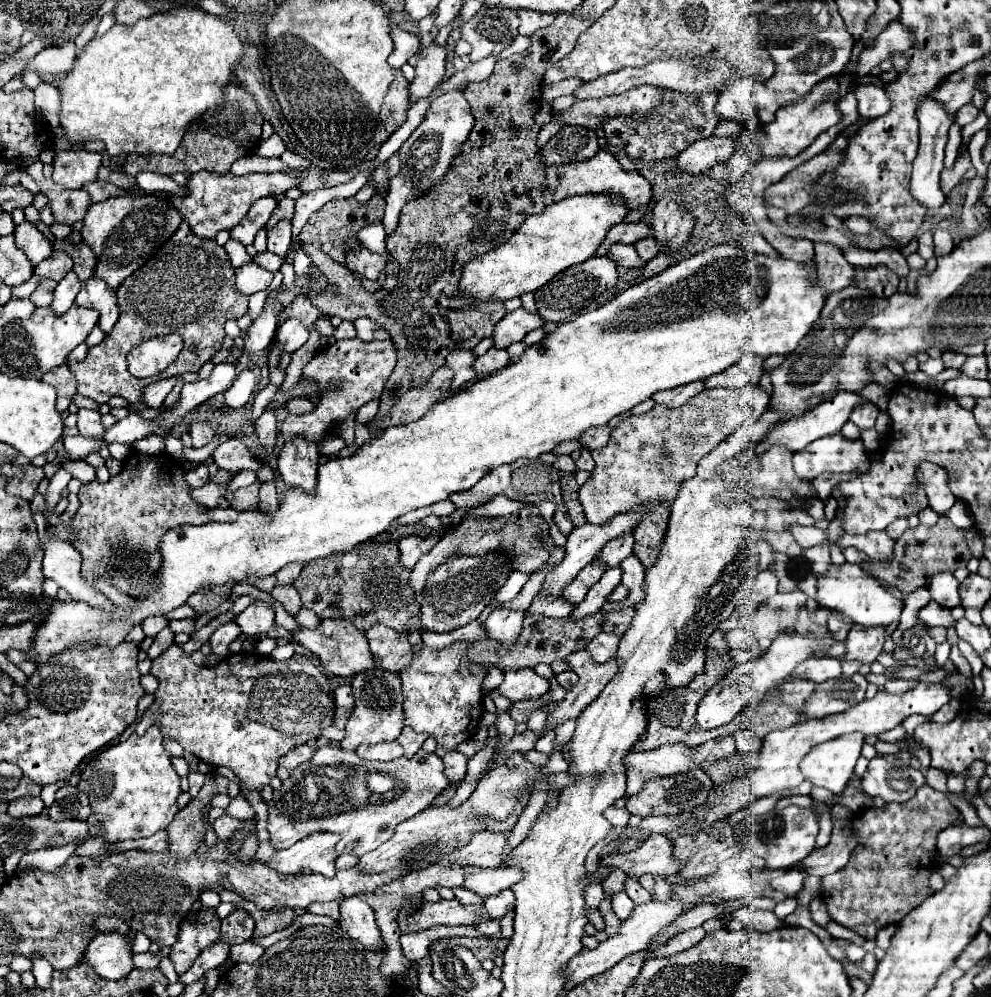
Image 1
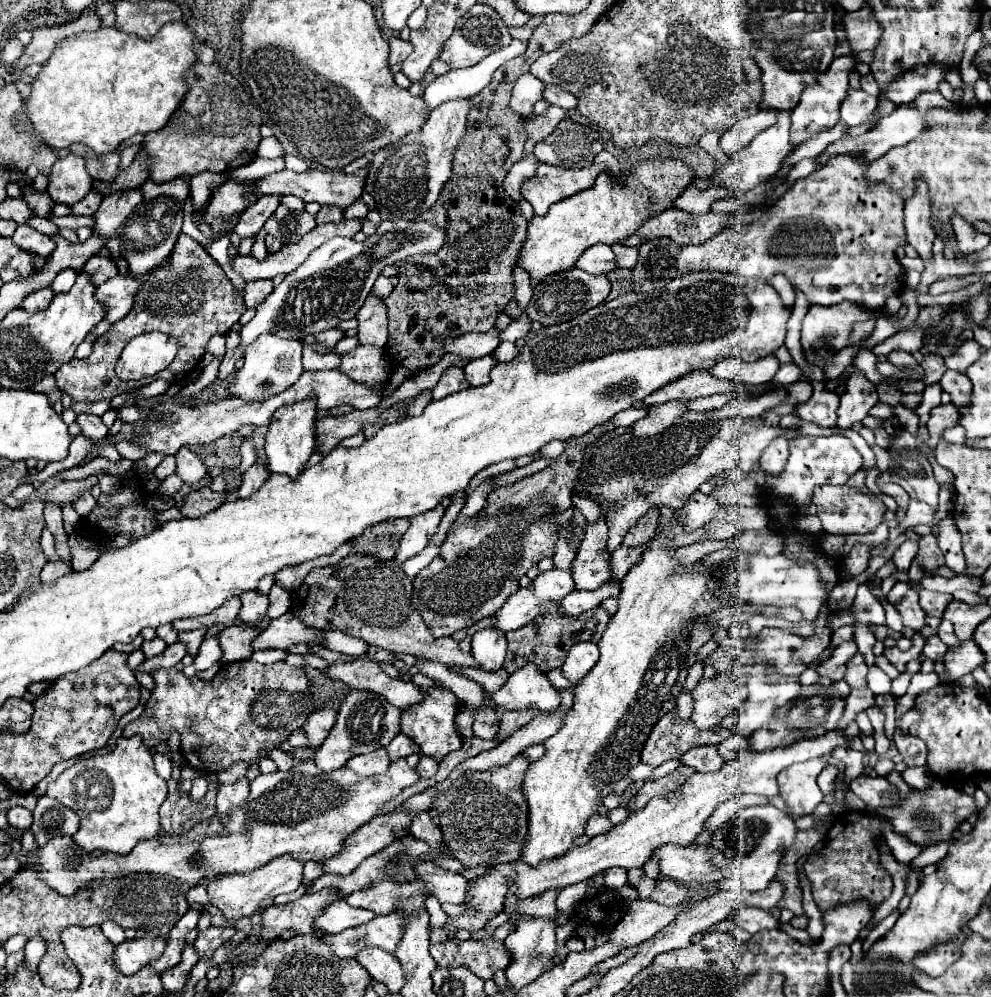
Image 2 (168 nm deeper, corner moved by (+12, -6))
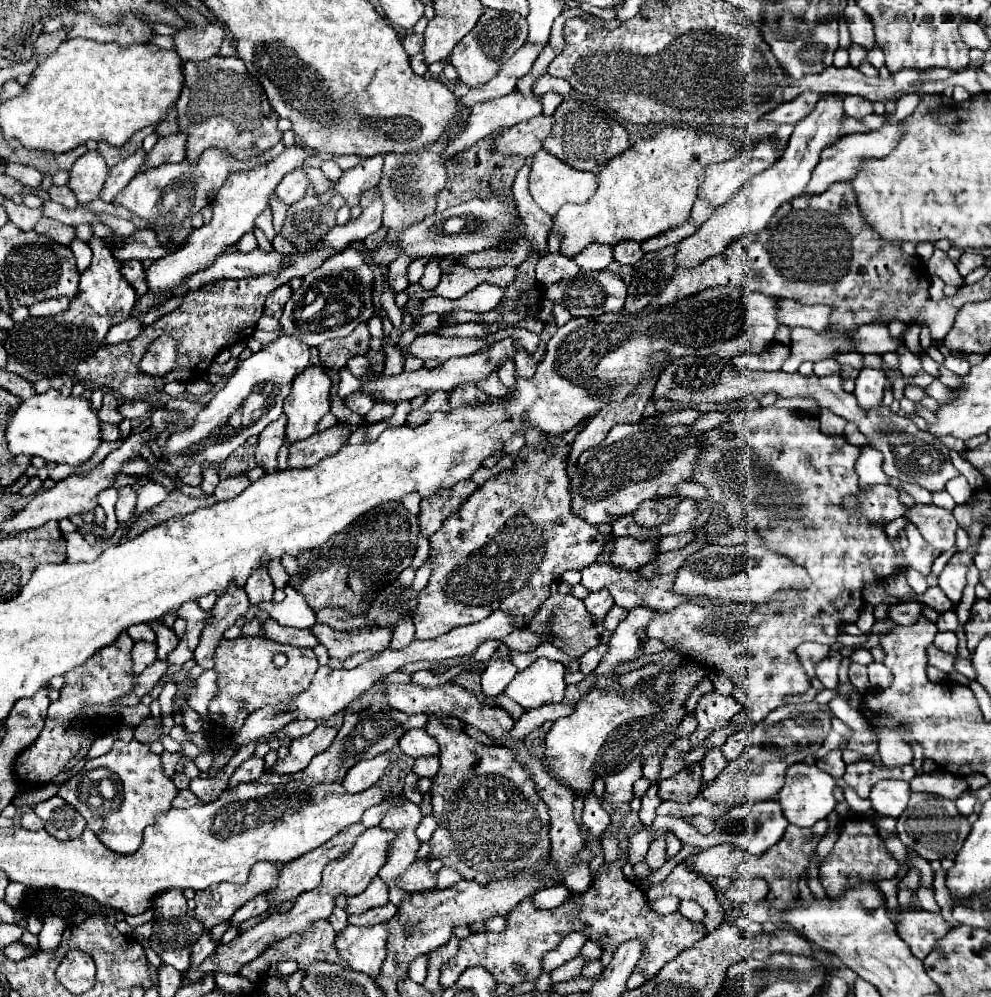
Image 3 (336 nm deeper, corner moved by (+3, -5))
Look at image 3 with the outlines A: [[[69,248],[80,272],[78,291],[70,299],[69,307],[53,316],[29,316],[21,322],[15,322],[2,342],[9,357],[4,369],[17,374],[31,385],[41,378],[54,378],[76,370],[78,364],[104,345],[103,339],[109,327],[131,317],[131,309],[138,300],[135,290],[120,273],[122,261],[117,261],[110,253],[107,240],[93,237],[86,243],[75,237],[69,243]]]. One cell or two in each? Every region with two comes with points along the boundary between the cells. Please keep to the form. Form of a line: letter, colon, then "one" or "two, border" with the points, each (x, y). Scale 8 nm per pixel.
A: two, border (88, 243), (88, 248), (91, 251), (91, 261), (80, 273)

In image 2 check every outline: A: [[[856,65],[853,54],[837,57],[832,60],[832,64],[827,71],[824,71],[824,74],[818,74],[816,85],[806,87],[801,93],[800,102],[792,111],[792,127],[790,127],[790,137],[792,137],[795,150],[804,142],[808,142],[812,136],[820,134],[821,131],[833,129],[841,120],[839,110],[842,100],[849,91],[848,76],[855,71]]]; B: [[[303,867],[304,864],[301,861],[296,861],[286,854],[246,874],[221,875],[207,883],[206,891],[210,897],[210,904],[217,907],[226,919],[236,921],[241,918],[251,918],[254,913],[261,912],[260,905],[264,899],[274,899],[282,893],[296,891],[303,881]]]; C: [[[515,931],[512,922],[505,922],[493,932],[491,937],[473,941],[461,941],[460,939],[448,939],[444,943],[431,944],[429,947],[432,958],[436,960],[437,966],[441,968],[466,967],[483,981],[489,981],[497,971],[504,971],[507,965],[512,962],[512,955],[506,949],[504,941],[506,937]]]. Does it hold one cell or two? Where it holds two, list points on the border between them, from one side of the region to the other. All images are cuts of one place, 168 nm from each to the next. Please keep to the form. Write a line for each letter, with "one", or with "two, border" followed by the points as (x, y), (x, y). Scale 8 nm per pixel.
A: one
B: one
C: one

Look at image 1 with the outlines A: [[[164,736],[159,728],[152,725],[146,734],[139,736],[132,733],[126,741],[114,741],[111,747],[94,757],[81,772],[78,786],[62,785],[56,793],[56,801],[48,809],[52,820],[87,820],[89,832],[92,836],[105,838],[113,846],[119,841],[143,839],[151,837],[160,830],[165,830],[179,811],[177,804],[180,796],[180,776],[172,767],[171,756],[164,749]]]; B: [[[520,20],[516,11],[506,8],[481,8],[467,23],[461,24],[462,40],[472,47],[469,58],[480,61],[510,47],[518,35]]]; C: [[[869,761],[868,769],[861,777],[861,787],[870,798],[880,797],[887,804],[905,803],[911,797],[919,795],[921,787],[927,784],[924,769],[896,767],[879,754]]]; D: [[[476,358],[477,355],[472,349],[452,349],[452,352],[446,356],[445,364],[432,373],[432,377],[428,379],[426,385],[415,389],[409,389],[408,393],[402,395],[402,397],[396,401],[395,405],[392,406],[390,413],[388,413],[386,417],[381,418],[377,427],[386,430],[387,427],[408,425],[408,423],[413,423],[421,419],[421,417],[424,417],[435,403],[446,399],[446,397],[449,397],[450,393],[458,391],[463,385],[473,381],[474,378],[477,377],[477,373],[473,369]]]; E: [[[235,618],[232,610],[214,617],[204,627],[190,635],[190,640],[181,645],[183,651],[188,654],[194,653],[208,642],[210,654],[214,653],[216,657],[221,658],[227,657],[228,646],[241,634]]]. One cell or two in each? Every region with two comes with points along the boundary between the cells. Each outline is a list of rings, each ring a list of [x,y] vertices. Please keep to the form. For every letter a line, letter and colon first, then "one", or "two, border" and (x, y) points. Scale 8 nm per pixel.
A: two, border (76, 787), (88, 797), (91, 811), (87, 819)
B: one
C: one
D: two, border (445, 364), (452, 371), (450, 392)
E: two, border (234, 621), (230, 620), (220, 624), (211, 633), (208, 641)

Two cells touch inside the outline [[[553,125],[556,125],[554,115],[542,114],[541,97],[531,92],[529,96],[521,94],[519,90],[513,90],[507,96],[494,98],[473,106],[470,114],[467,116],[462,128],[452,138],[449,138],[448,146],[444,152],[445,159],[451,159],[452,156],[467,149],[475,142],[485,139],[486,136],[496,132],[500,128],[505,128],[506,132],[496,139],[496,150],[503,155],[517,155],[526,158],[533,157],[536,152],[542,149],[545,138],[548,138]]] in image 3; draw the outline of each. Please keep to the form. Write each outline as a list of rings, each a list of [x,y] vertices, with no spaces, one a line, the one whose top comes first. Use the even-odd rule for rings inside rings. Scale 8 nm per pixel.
[[[516,89],[507,94],[507,96],[476,104],[476,106],[473,106],[473,109],[470,109],[470,114],[467,116],[465,122],[462,123],[460,131],[454,134],[452,138],[449,138],[444,158],[451,159],[452,156],[467,149],[472,144],[475,144],[475,142],[485,139],[492,132],[496,132],[500,128],[508,129],[509,127],[516,126],[516,124],[525,122],[541,113],[542,104],[540,95],[531,92],[529,96],[525,96],[525,94],[521,94]]]
[[[539,114],[533,118],[509,127],[501,137],[496,139],[496,150],[503,155],[533,157],[542,149],[545,138],[548,138],[553,125],[554,115]]]

